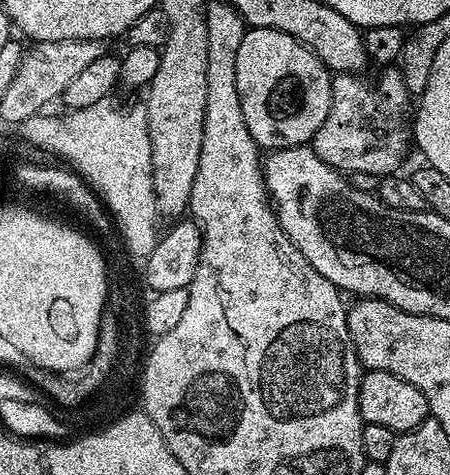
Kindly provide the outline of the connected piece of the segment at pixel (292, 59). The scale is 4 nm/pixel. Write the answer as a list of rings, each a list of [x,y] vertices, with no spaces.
[[[249,28],[235,57],[235,82],[239,102],[243,106],[243,122],[247,122],[247,130],[251,130],[251,138],[255,138],[258,149],[276,150],[308,145],[319,126],[323,126],[327,110],[331,110],[332,81],[333,76],[325,63],[307,46],[291,38],[291,34],[270,28]]]

